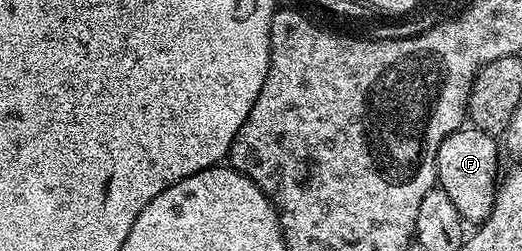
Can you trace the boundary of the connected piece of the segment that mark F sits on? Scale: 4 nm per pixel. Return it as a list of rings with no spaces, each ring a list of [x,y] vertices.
[[[460,128],[455,130],[449,136],[445,136],[445,140],[441,140],[441,148],[437,152],[437,160],[435,168],[437,171],[438,185],[447,193],[449,200],[453,200],[453,205],[457,208],[457,212],[463,218],[464,223],[478,224],[483,222],[489,216],[489,212],[495,203],[495,191],[497,189],[497,176],[495,173],[499,170],[499,150],[501,154],[501,146],[499,146],[494,137],[474,128]]]

